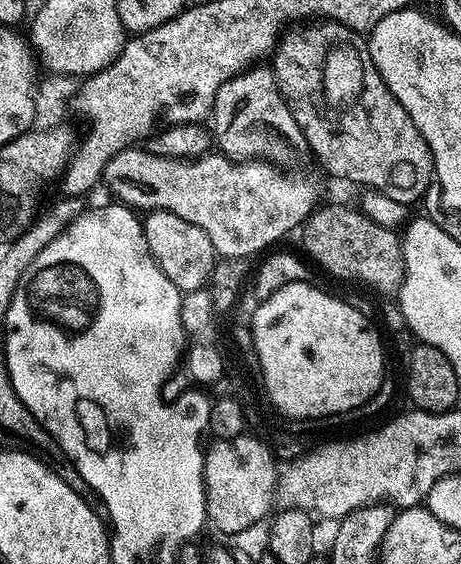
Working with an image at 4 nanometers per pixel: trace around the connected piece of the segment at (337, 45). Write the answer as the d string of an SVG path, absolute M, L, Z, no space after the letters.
M302 21L290 25L277 36L272 52L272 70L278 82L278 92L284 97L296 125L306 138L308 151L318 158L323 169L334 179L359 183L362 189L379 191L385 197L407 205L423 198L435 178L434 158L420 129L408 117L404 105L384 85L370 56L367 40L361 34L339 23Z

